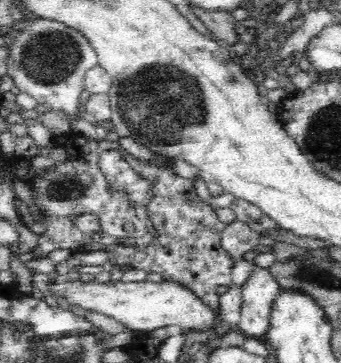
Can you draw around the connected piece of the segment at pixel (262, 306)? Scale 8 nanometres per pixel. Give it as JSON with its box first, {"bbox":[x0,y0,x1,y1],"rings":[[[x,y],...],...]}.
{"bbox":[236,265,280,337],"rings":[[[255,265],[242,288],[240,321],[236,329],[246,337],[259,337],[268,332],[272,300],[280,289],[267,268]]]}

